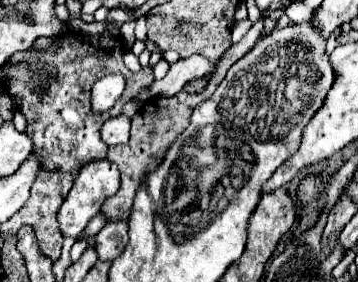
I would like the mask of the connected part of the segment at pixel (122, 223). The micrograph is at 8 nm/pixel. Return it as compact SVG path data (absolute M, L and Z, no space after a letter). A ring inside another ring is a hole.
M128 219L108 221L96 235L94 247L100 259L116 259L128 245Z

